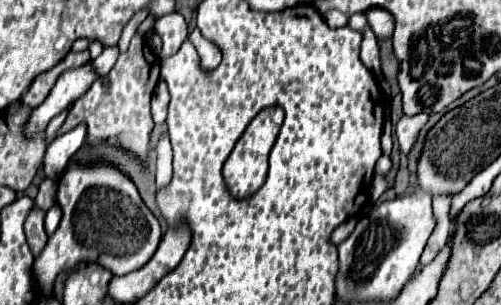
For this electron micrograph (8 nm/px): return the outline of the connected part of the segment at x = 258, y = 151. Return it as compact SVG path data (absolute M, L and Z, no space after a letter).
M265 107L263 111L259 111L253 117L253 121L247 125L245 133L235 143L229 159L223 165L223 177L225 177L225 183L227 183L233 197L237 197L237 199L251 197L265 183L269 151L279 135L281 123L283 123L283 109L281 107Z

